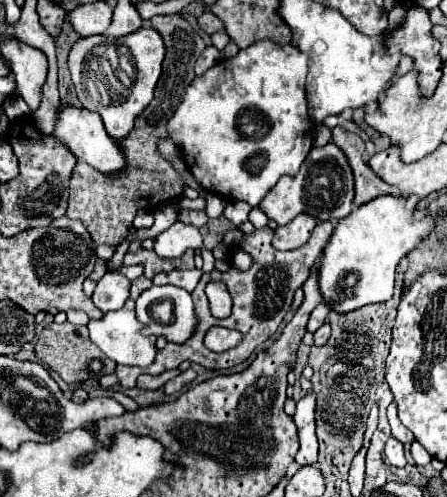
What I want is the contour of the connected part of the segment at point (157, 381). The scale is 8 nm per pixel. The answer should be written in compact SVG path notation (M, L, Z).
M171 369L171 371L161 373L161 375L147 375L147 373L143 373L143 375L139 375L139 379L137 379L137 387L139 387L139 389L161 389L161 387L163 387L169 379L173 379L177 373L179 373L179 369Z

